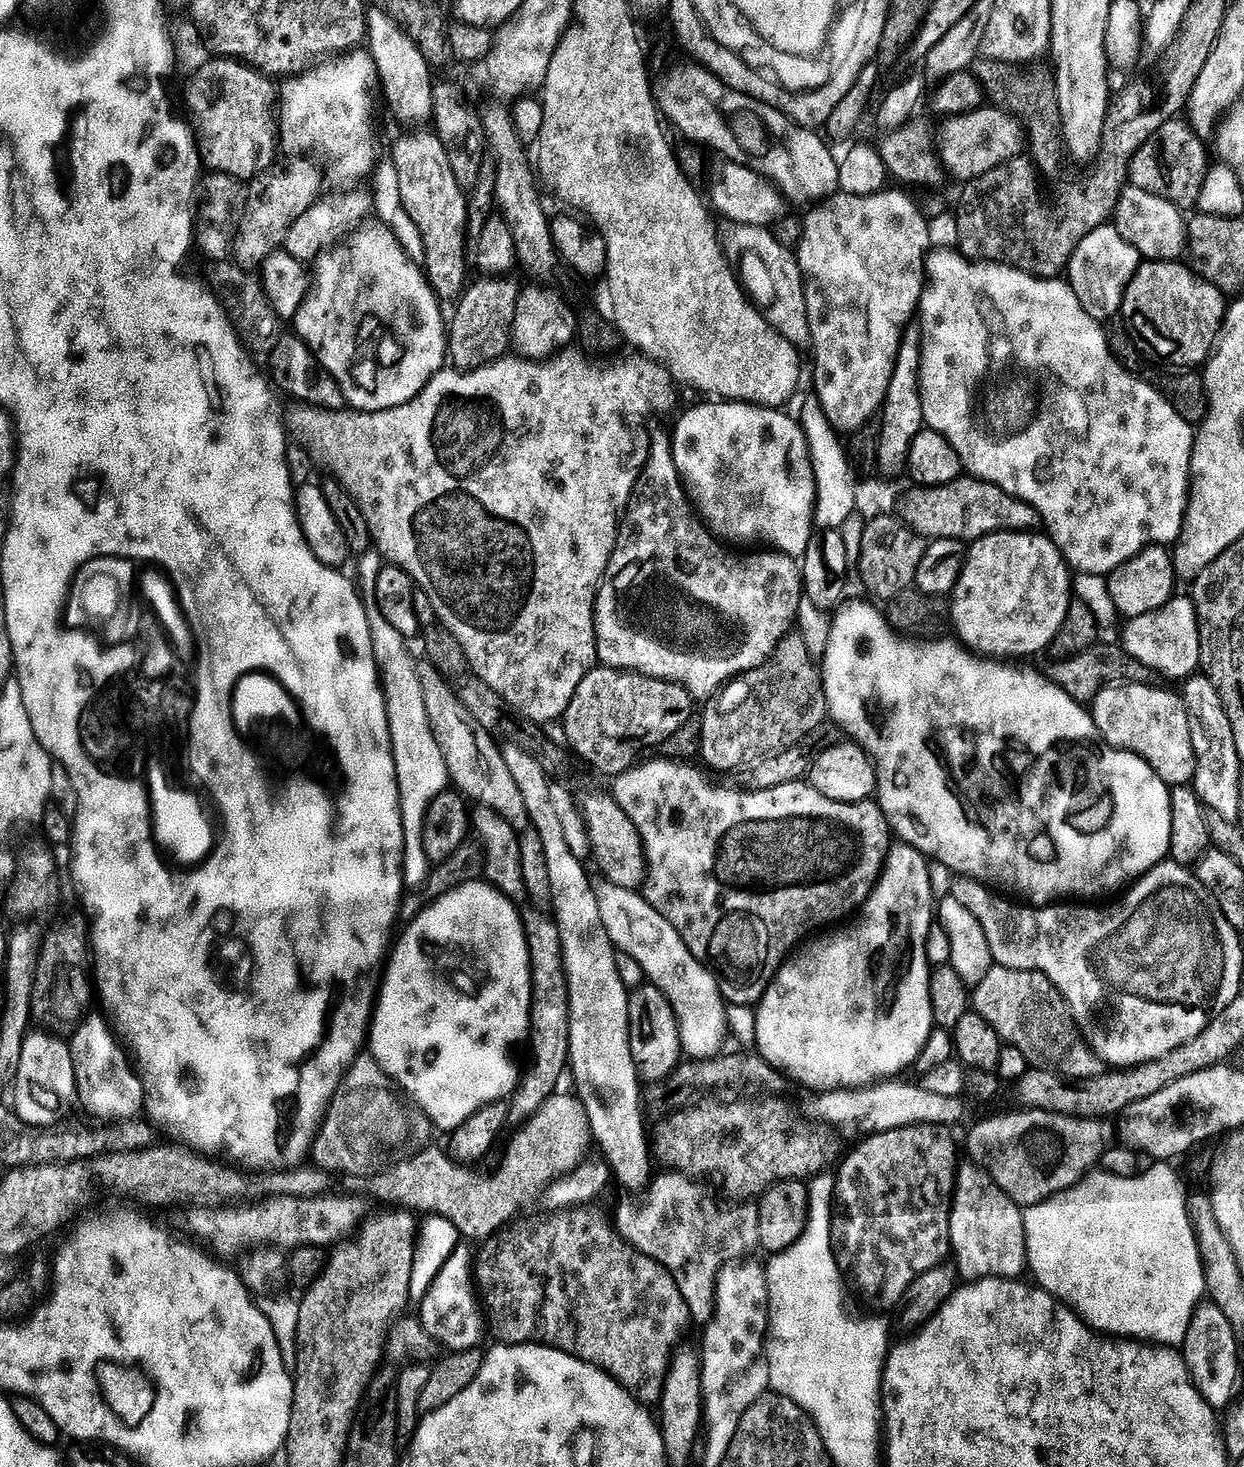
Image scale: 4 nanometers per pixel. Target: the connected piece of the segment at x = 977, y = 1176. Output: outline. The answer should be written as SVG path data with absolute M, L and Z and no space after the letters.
M969 1164L970 1166L964 1168L961 1167L956 1174L956 1194L954 1197L954 1203L952 1205L952 1221L950 1222L950 1234L952 1235L952 1251L951 1255L956 1256L956 1264L960 1267L960 1272L965 1277L963 1278L968 1282L975 1282L977 1280L1016 1280L1023 1272L1026 1272L1028 1268L1028 1235L1024 1232L1024 1212L1022 1211L1021 1205L1017 1204L1016 1201L1011 1200L1005 1192L1001 1192L998 1187L983 1169L976 1167L975 1165Z

